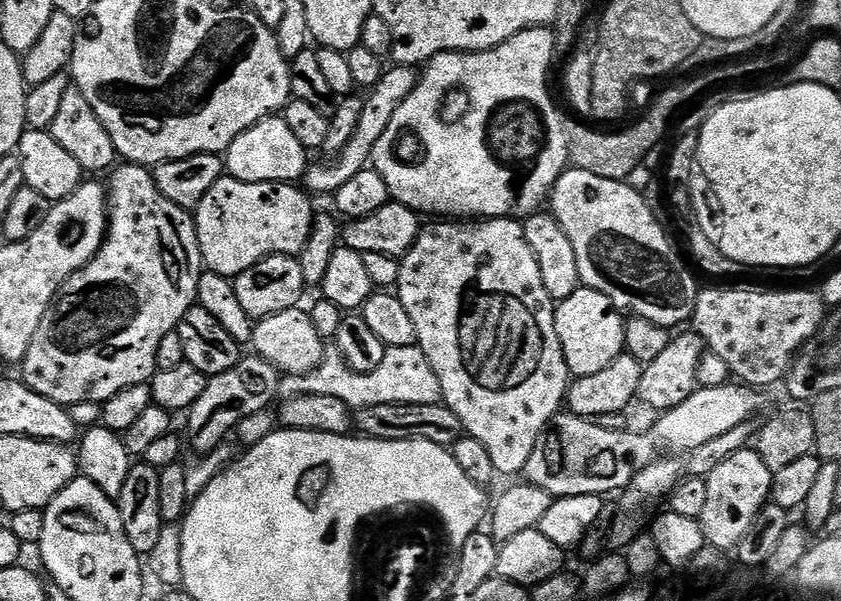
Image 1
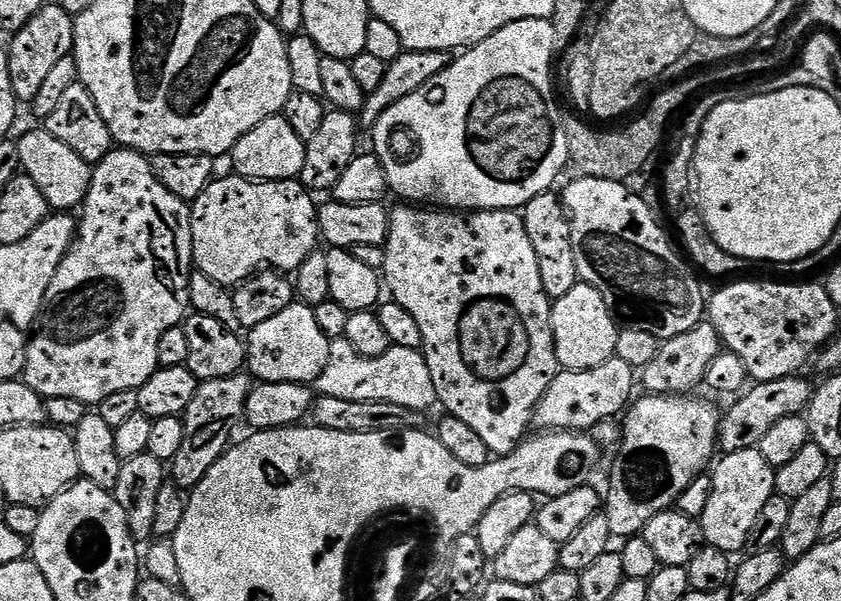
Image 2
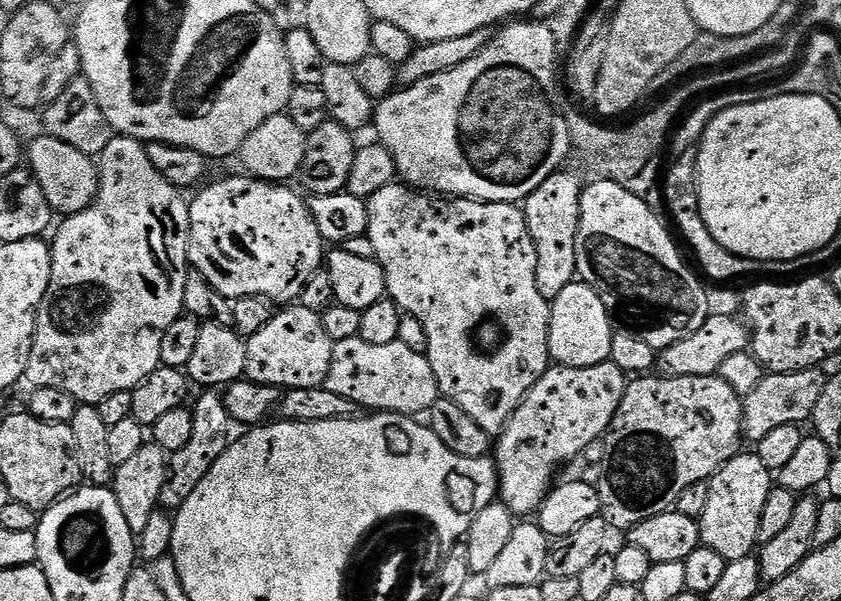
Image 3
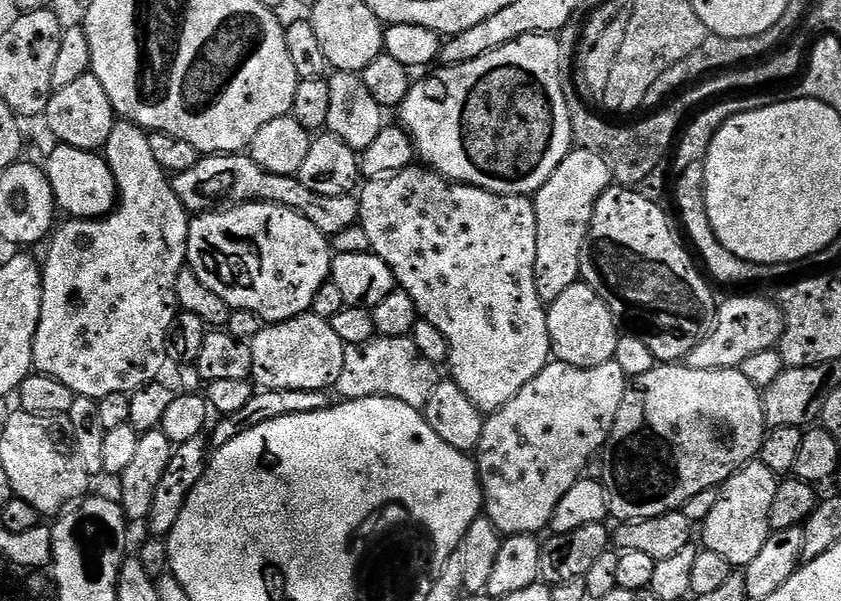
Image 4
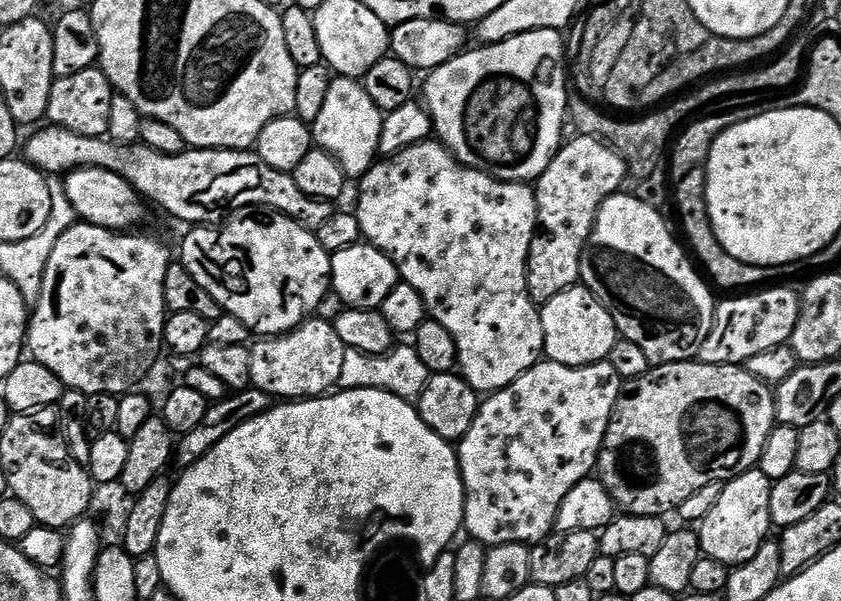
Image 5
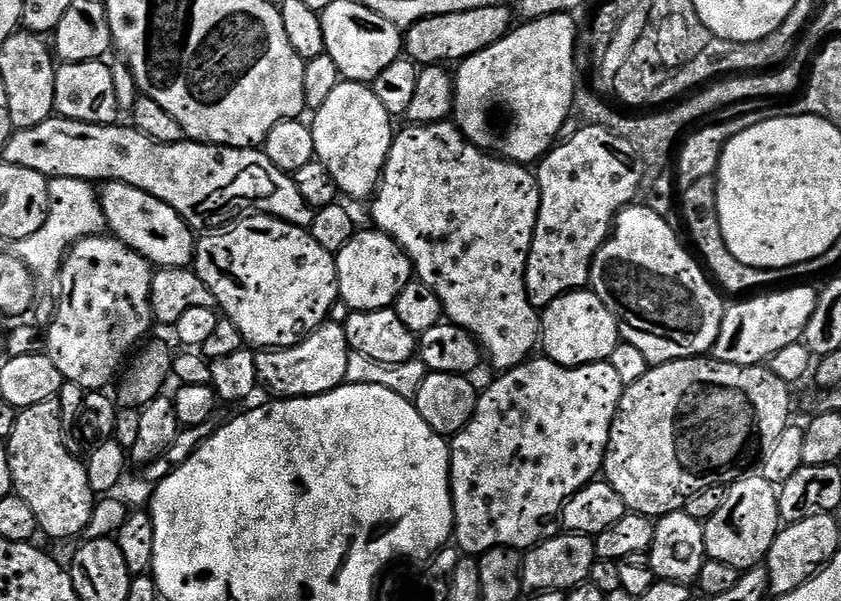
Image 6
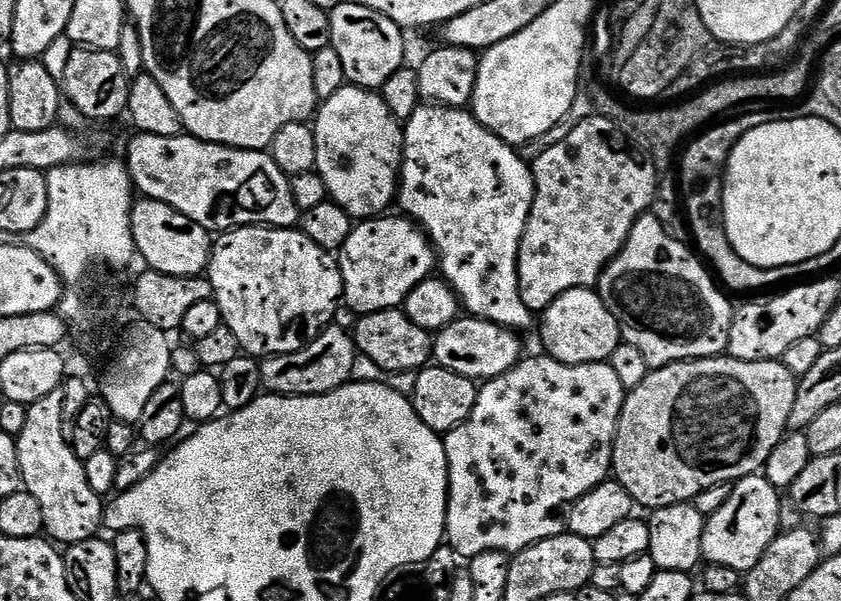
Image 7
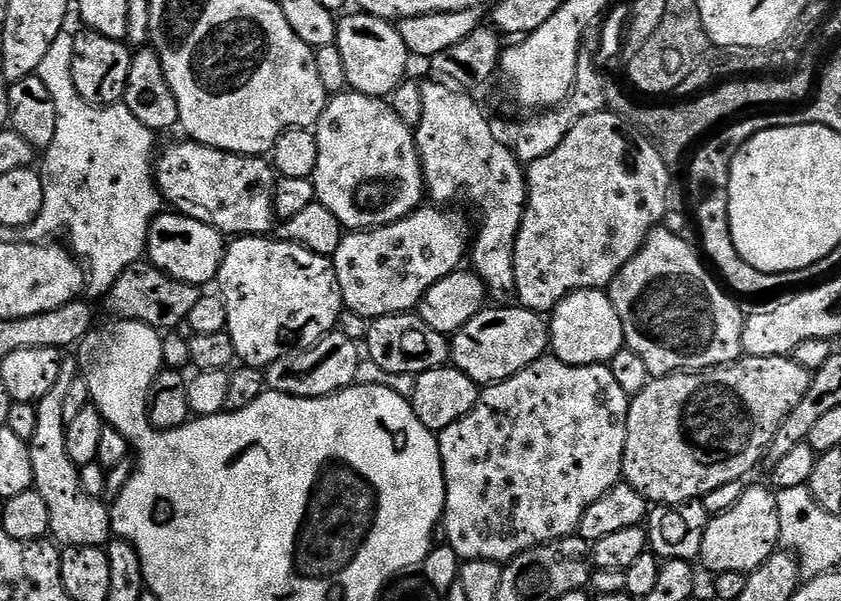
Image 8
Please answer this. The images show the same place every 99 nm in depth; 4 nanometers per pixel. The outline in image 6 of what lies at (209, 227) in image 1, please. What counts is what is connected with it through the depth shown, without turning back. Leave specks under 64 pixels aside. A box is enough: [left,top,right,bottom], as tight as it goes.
[194,214,340,350]

